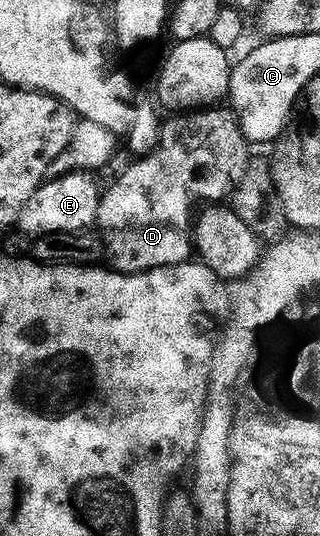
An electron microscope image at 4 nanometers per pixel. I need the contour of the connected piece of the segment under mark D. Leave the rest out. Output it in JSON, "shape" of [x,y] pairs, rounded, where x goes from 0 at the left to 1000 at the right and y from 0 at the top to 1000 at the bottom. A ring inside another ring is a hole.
{"shape":[[[631,201],[553,209],[500,229],[503,254],[491,278],[431,293],[319,360],[300,427],[328,451],[334,489],[384,511],[419,511],[472,500],[509,500],[581,487],[606,472],[603,369],[641,369],[656,379],[713,371],[759,328],[784,297],[784,272],[769,265],[725,203]]]}

